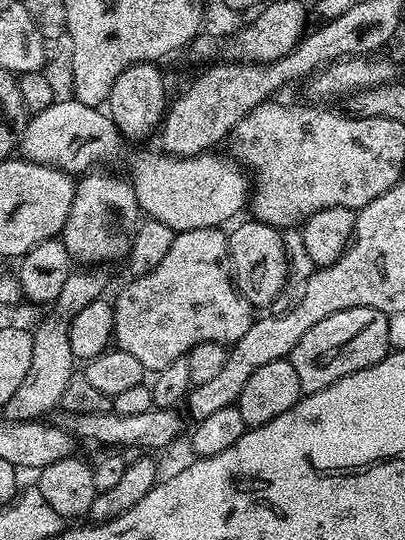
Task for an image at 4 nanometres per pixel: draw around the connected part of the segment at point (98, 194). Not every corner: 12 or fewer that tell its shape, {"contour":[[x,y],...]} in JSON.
{"contour":[[126,177],[75,183],[61,241],[79,264],[126,259],[141,221]]}

